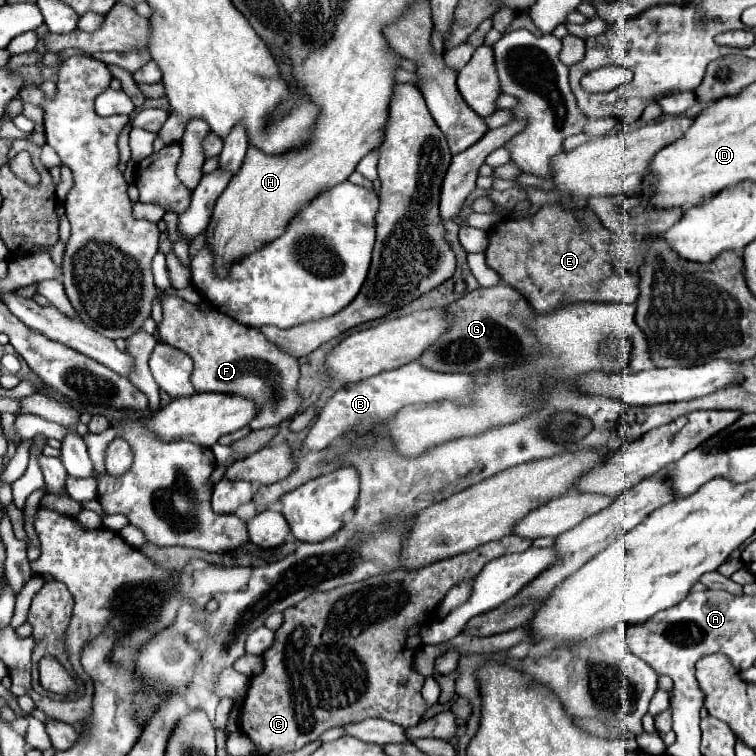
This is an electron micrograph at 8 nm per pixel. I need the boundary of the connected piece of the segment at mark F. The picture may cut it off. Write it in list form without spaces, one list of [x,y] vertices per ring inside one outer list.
[[[178,296],[164,298],[164,320],[158,326],[162,342],[180,348],[194,360],[190,382],[196,392],[226,392],[252,396],[258,406],[258,416],[250,422],[250,430],[276,426],[290,420],[300,408],[298,394],[298,360],[266,340],[258,328],[244,326],[230,316],[210,310],[202,312],[196,304],[190,304]]]

